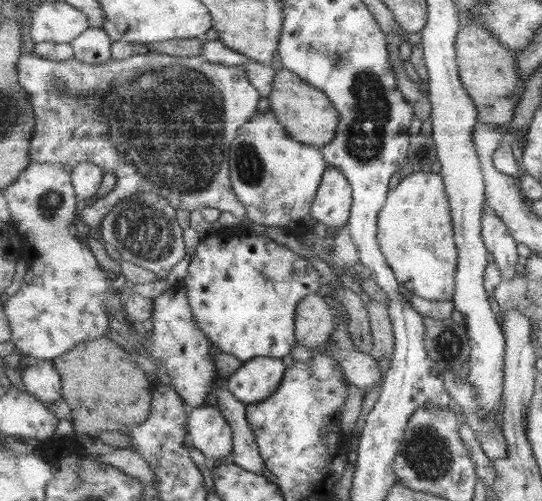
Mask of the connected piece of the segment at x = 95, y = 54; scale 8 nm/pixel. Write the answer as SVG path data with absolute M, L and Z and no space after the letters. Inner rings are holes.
M90 27L71 44L74 47L75 58L86 64L104 64L113 56L113 40L103 28Z

